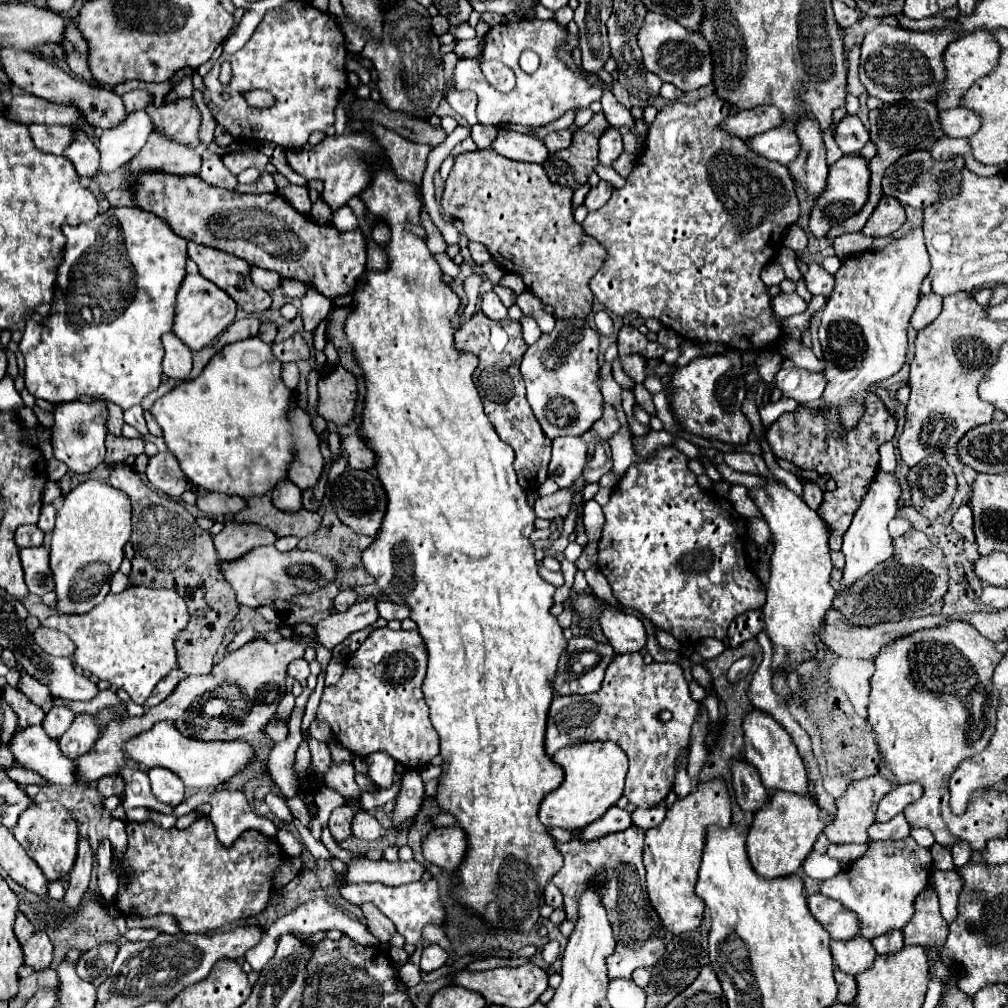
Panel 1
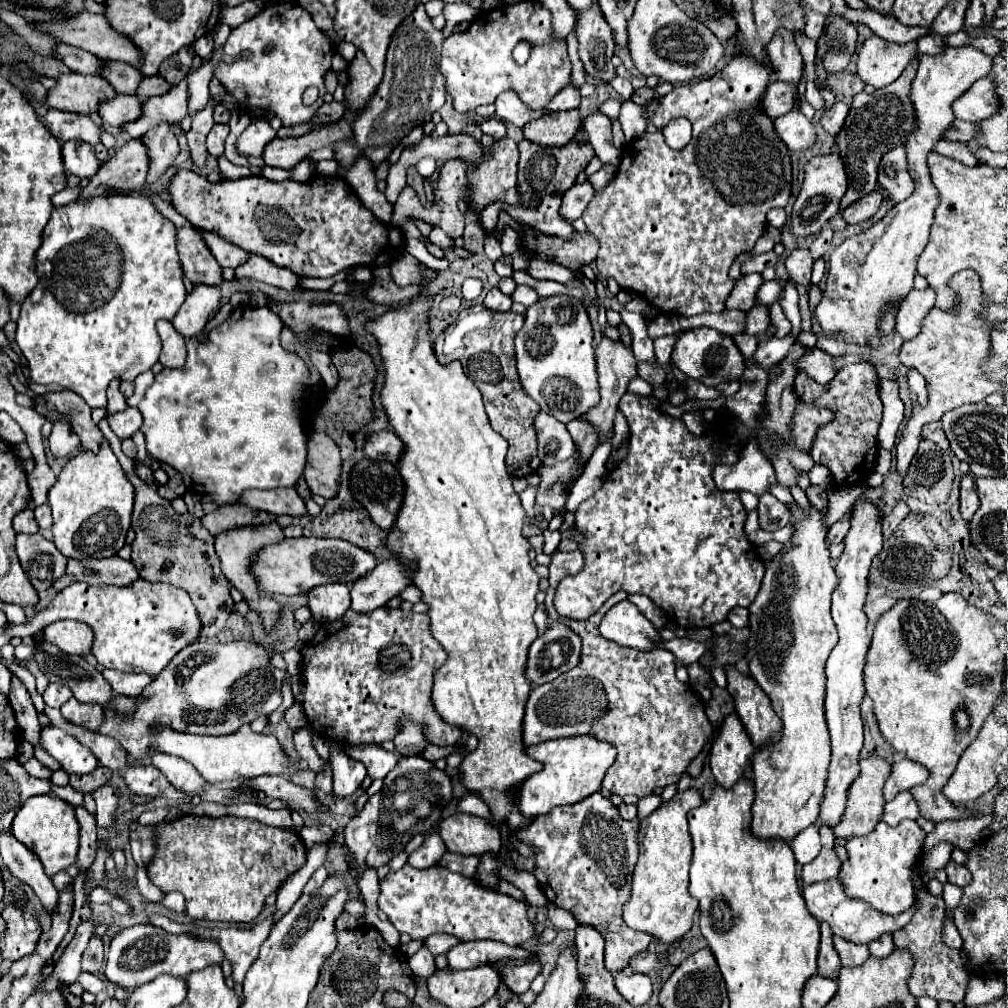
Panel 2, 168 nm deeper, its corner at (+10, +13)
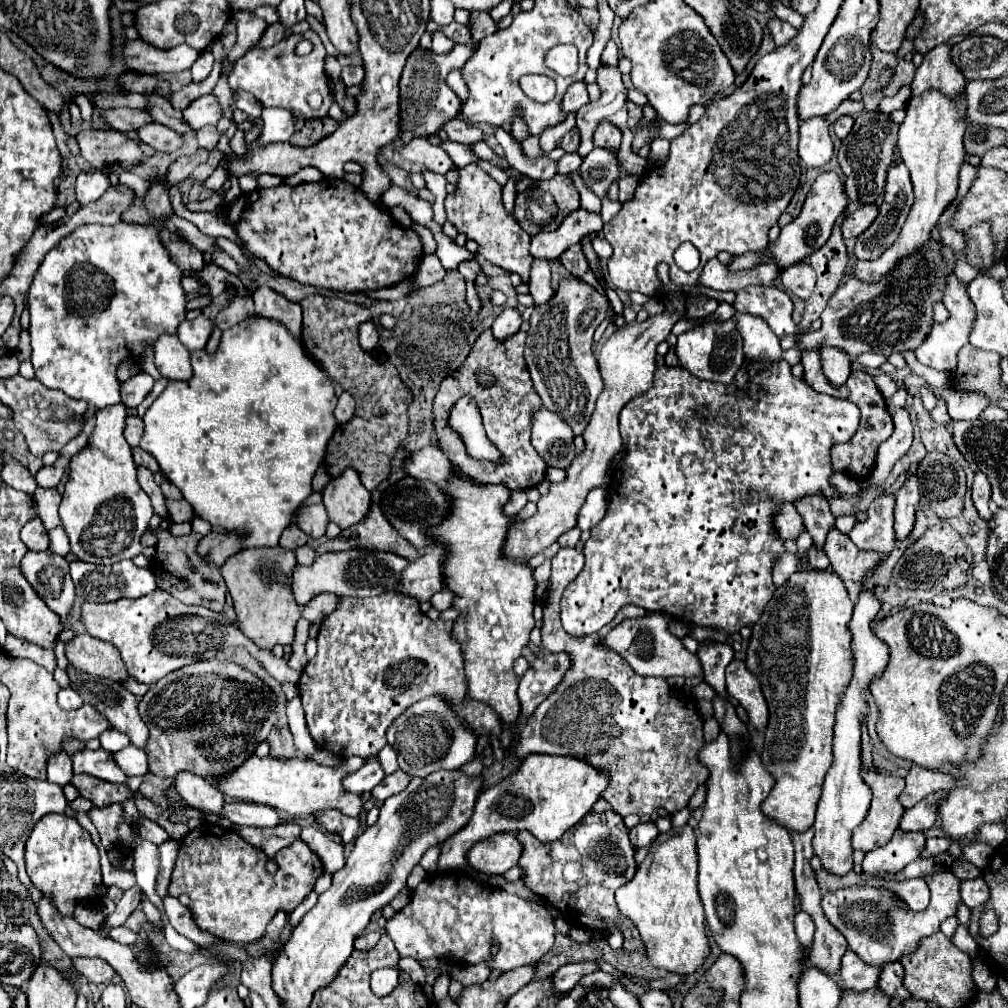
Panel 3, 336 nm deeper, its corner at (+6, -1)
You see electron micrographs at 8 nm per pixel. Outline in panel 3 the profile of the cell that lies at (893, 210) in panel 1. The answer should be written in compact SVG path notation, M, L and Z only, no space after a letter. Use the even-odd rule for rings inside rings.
M868 204L868 206L858 208L852 214L846 214L846 218L842 222L842 236L844 236L844 240L860 236L874 222L876 216L878 216L878 206L876 204Z

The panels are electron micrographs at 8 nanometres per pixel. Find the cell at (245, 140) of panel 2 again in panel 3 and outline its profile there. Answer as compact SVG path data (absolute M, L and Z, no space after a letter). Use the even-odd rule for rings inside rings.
M264 108L262 122L264 122L262 134L258 136L256 142L248 144L248 150L270 142L286 142L296 130L294 114L286 108Z

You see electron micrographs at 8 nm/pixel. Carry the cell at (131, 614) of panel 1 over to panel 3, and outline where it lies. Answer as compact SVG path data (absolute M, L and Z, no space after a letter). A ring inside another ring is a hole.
M164 590L146 594L138 600L122 598L104 604L84 602L82 616L88 634L112 642L120 650L122 660L130 672L130 678L144 684L154 684L166 674L192 664L196 658L206 658L208 650L220 650L224 646L246 648L280 684L284 682L296 684L300 678L300 672L288 668L284 658L274 658L270 652L258 652L258 646L246 636L242 636L242 632L224 614L218 614L210 608L196 604L182 604Z

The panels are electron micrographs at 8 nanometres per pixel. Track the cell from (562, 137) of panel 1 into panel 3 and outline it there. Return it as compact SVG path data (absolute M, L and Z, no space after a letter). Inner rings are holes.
M568 132L564 138L562 138L562 142L560 142L560 148L564 148L566 152L574 152L574 150L578 150L578 144L580 144L580 136L578 136L578 132Z

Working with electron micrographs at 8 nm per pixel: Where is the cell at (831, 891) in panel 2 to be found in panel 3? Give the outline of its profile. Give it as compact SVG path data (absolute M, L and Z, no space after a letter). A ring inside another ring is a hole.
M952 870L930 872L922 876L930 886L932 898L930 906L922 912L914 912L904 906L904 900L888 888L880 886L850 886L836 892L824 892L822 908L826 918L844 934L850 950L854 950L866 964L882 966L888 962L900 960L904 954L916 952L922 938L932 936L940 930L940 924L954 916L962 898L960 898L960 880Z

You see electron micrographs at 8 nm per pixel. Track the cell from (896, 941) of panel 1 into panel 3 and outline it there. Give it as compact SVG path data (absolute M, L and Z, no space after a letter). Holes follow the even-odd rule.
M886 964L886 968L882 968L882 976L880 976L880 990L886 992L886 996L896 998L896 1000L906 1000L910 996L910 992L904 988L902 984L904 978L904 968L898 964Z

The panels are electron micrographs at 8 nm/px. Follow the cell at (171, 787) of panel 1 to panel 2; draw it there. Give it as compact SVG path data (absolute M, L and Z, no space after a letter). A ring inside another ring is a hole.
M152 754L152 764L168 778L168 782L182 792L194 792L198 788L202 788L204 780L200 778L200 774L194 770L194 766L190 766L186 760L176 758L176 756L168 756L168 754Z

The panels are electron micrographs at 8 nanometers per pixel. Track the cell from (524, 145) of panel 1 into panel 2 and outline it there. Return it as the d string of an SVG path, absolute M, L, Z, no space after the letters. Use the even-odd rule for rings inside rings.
M488 118L488 120L484 120L484 122L480 124L480 128L482 128L484 134L490 134L494 140L500 140L500 138L506 136L506 124L504 124L502 120L498 120L498 118Z

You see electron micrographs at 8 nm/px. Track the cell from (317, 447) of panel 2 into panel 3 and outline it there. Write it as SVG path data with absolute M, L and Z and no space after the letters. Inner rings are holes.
M346 470L342 478L332 480L322 492L330 522L336 522L342 530L362 522L372 504L370 492L360 482L358 472Z

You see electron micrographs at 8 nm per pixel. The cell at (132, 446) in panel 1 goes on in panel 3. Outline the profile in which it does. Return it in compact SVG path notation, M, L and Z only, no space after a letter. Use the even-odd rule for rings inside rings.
M132 412L132 414L128 416L128 420L126 420L126 430L124 430L126 442L134 448L134 446L138 446L142 434L144 434L144 422L142 422L142 418L140 418L138 414Z

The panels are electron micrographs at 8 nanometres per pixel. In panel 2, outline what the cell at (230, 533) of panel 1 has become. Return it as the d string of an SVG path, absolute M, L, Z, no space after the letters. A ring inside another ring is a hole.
M272 522L272 524L266 524L266 526L260 524L260 526L232 528L232 530L226 530L226 532L220 532L218 536L214 536L216 554L218 554L220 560L222 560L222 572L224 572L224 576L228 578L228 582L230 582L234 588L238 588L238 590L244 594L244 598L246 598L246 602L250 604L250 608L254 608L256 612L262 614L262 620L264 620L266 630L270 630L270 628L280 620L280 616L278 616L280 604L274 602L274 600L262 600L262 598L256 596L256 582L254 582L254 578L252 578L252 574L250 574L250 562L252 562L254 550L260 550L262 546L272 544L272 542L280 542L282 538L284 538L282 528L280 528L278 524L274 524L274 522Z

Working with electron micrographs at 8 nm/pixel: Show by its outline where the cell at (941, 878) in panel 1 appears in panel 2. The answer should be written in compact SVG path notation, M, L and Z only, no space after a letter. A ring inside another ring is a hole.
M952 860L946 864L944 870L948 874L948 882L952 882L952 884L956 884L960 888L964 888L970 882L970 872L964 866L960 866L960 864L952 862Z

